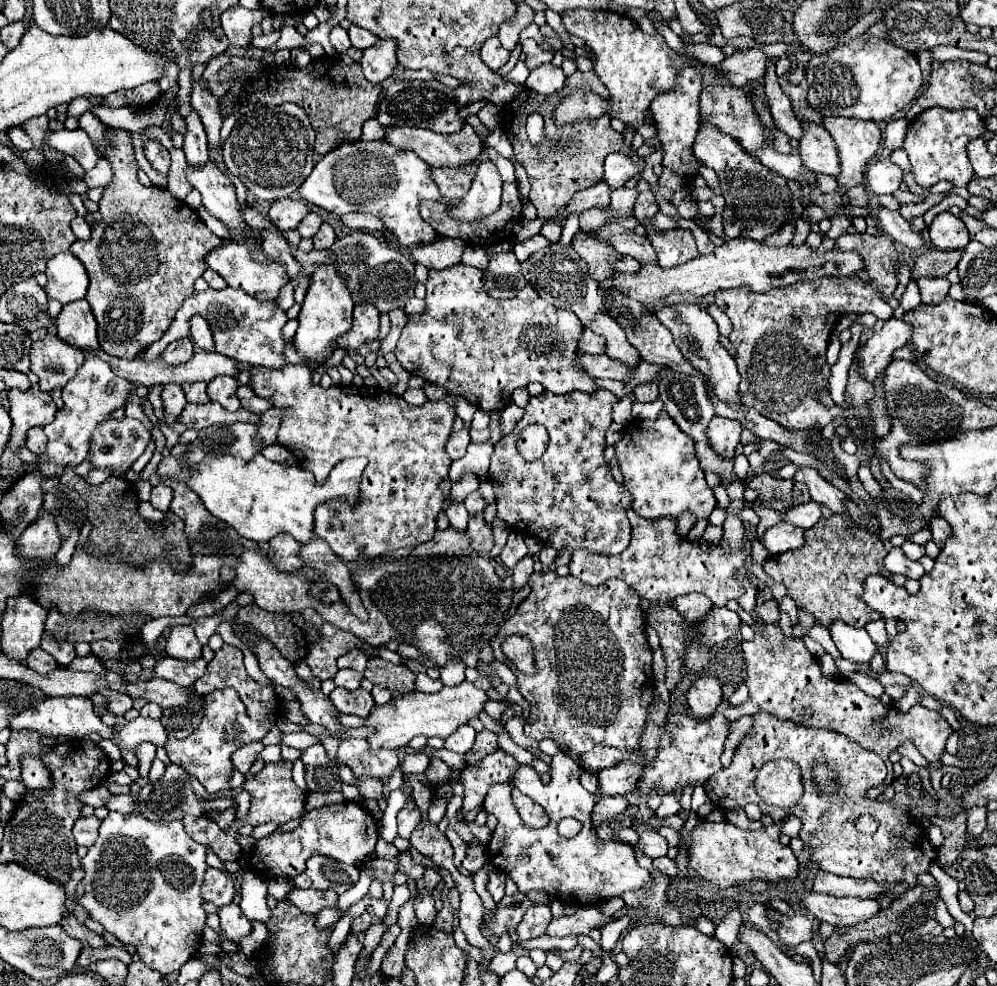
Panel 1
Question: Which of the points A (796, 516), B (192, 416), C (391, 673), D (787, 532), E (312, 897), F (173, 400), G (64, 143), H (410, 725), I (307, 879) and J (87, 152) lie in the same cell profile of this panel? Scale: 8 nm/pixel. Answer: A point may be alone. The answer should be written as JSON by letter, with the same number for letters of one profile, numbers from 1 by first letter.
{"A":1,"B":2,"C":3,"D":4,"E":5,"F":6,"G":7,"H":8,"I":9,"J":7}

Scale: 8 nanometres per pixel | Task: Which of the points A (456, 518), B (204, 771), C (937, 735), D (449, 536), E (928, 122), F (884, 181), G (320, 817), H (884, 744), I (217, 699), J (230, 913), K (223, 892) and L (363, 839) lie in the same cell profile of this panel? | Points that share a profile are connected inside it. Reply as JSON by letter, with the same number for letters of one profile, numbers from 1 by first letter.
{"A":1,"B":2,"C":3,"D":4,"E":5,"F":6,"G":7,"H":3,"I":2,"J":8,"K":9,"L":7}

